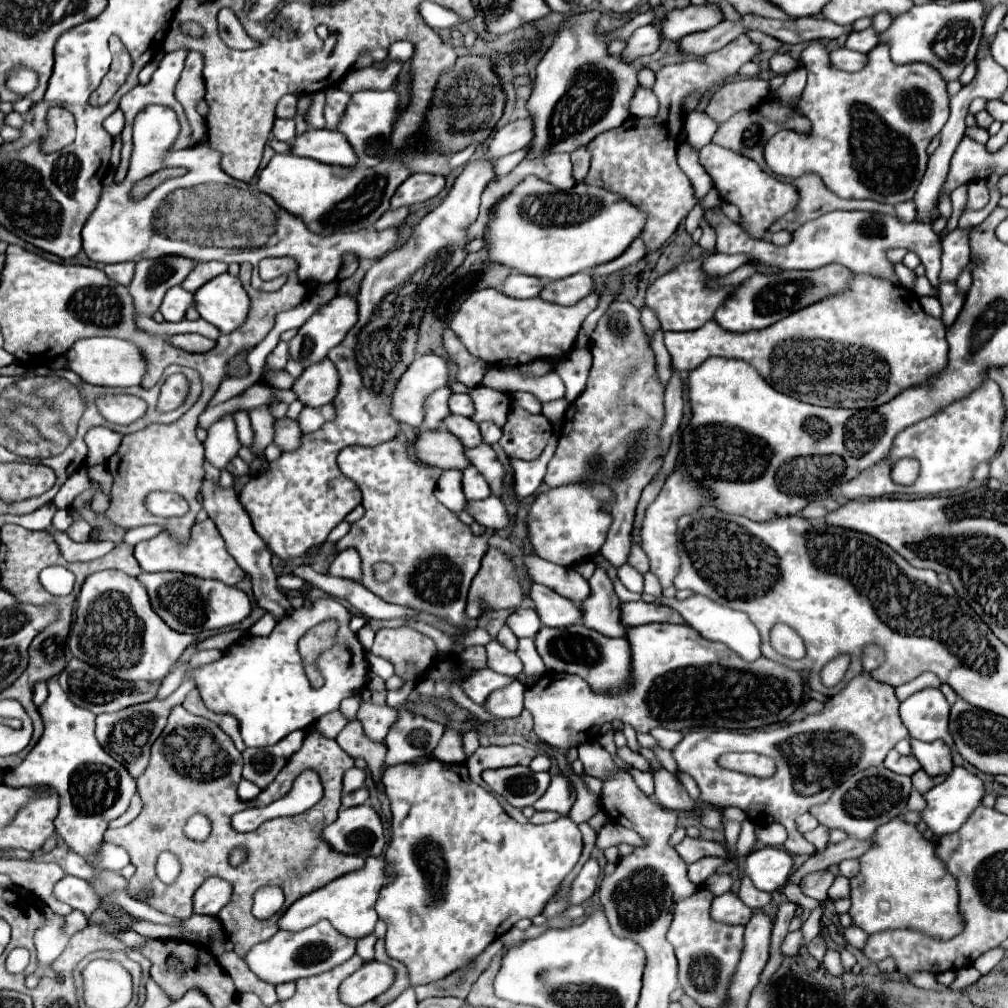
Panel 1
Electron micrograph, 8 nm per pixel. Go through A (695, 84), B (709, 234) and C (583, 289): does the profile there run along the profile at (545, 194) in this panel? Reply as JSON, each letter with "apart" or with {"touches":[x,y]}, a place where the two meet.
{"A":{"touches":[625,198]},"B":"apart","C":{"touches":[567,276]}}

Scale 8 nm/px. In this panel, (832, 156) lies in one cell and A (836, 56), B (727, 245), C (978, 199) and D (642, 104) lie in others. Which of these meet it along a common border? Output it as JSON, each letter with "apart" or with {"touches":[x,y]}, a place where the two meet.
{"A":{"touches":[846,70]},"B":{"touches":[903,201]},"C":"apart","D":"apart"}

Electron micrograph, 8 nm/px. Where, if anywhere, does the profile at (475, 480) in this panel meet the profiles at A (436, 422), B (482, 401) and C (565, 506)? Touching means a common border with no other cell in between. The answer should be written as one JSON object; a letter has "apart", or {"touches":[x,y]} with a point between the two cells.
{"A":"apart","B":"apart","C":"apart"}

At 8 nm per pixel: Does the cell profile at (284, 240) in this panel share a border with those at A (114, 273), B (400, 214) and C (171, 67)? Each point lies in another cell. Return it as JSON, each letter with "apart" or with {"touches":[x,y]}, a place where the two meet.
{"A":{"touches":[119,262]},"B":{"touches":[385,228]},"C":{"touches":[133,131]}}

